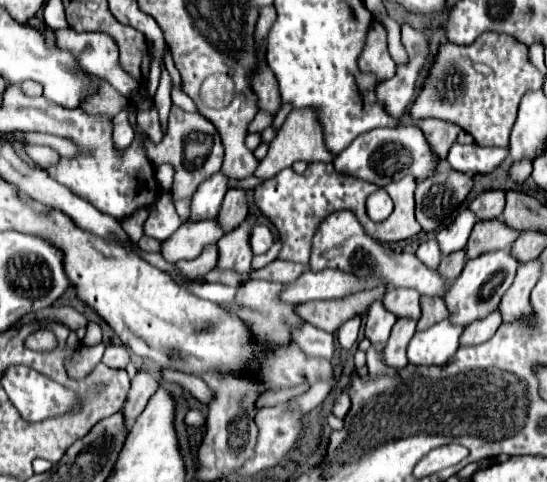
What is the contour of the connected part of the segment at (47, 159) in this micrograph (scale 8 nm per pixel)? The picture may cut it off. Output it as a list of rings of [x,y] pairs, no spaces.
[[[26,146],[26,152],[42,168],[48,168],[48,166],[60,162],[60,154],[50,146]]]

